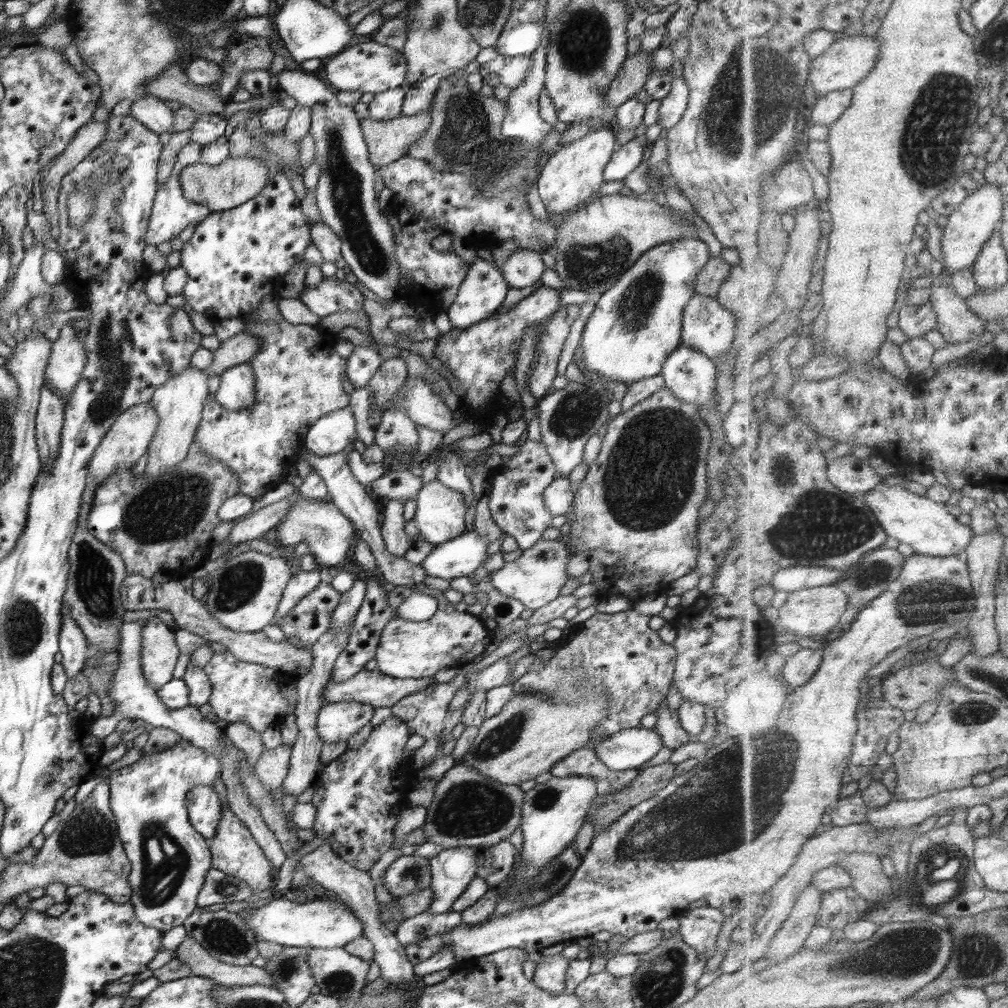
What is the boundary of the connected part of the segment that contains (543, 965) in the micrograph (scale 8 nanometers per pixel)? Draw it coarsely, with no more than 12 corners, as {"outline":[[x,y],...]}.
{"outline":[[542,955],[533,982],[553,995],[565,993],[570,961]]}

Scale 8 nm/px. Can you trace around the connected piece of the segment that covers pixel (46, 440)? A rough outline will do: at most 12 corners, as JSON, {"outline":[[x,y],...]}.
{"outline":[[43,386],[35,417],[41,467],[59,455],[64,403]]}

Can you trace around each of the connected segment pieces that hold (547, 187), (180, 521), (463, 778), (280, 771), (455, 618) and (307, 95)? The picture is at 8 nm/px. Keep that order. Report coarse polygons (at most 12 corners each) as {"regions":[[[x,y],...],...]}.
{"regions":[[[592,126],[539,169],[550,214],[568,215],[604,182],[618,148],[613,128]],[[196,441],[95,488],[86,530],[127,574],[192,575],[237,472]],[[468,764],[438,782],[422,832],[443,849],[494,846],[524,796]],[[291,748],[262,750],[254,774],[264,789],[284,783]],[[444,593],[432,618],[393,614],[375,657],[380,672],[433,682],[464,667],[495,633]],[[316,73],[280,88],[311,110],[317,207],[359,284],[399,299],[395,233],[353,107]]]}

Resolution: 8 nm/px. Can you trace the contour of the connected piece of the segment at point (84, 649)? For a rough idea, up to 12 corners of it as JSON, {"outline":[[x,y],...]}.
{"outline":[[64,607],[60,614],[60,664],[67,678],[83,671],[89,646]]}

